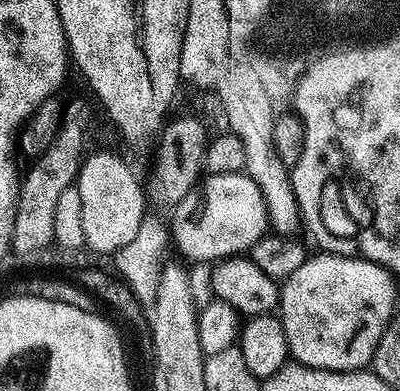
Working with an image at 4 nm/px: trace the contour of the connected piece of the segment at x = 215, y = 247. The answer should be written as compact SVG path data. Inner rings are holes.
M246 173L208 175L203 182L193 187L190 193L186 193L186 197L182 197L182 201L174 209L173 215L176 216L170 219L171 242L174 244L175 250L177 247L193 264L212 265L217 261L243 256L270 231L266 201L262 197L258 185L254 185L254 181Z

